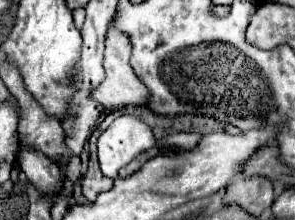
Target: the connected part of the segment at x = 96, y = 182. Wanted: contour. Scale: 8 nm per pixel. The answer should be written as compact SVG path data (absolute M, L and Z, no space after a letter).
M91 143L91 157L89 157L89 167L87 167L87 173L81 181L81 187L83 187L83 195L89 199L89 201L95 201L99 193L103 191L109 191L113 187L113 179L105 177L99 169L99 163L97 163L97 155L95 155L95 143Z

